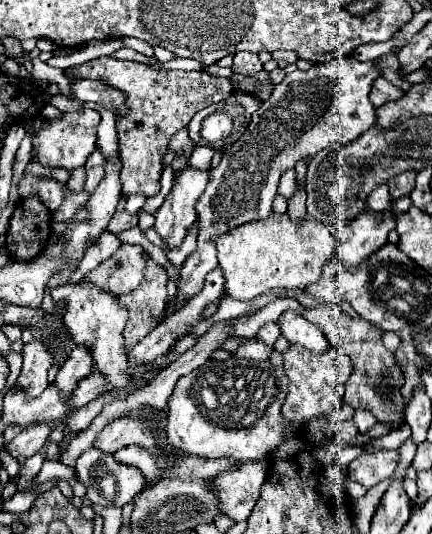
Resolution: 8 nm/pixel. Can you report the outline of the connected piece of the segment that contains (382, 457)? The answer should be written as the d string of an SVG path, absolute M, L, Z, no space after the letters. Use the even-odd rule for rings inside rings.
M399 448L379 450L375 456L361 454L349 464L349 480L363 484L365 488L373 488L377 482L387 480L399 464Z

